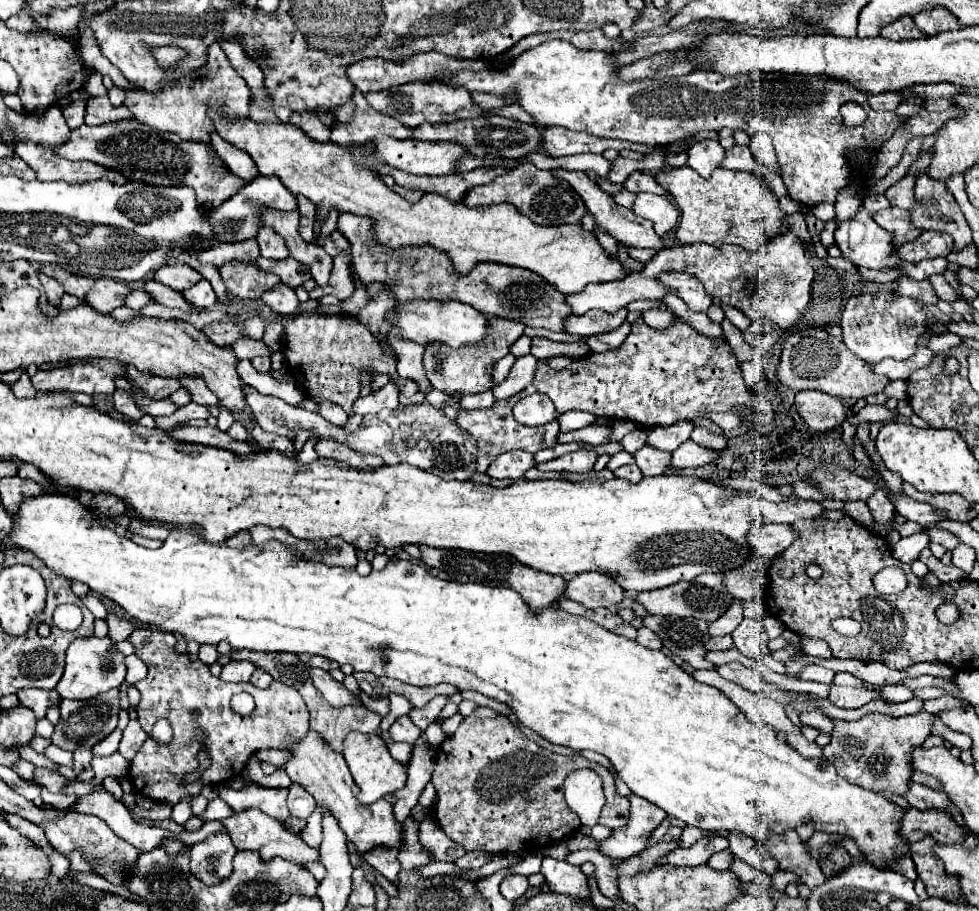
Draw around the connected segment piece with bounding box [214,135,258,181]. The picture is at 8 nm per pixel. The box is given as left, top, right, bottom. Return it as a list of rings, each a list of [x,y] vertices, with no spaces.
[[[214,135],[214,151],[218,151],[218,155],[224,159],[228,169],[234,175],[242,177],[244,181],[250,181],[250,179],[254,179],[258,175],[258,167],[252,161],[252,157],[246,151],[236,149],[228,141],[224,141],[220,135]]]

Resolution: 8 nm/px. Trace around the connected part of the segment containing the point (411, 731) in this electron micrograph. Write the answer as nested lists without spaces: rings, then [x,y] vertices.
[[[408,715],[404,717],[398,717],[392,727],[390,727],[390,735],[394,741],[404,741],[404,743],[410,743],[414,745],[416,739],[422,735],[422,731],[412,723],[412,719]]]

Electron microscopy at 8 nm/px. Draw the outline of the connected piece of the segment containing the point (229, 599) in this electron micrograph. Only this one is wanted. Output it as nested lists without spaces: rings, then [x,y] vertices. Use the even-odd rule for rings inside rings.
[[[42,493],[36,497],[28,497],[22,501],[12,515],[12,531],[10,531],[10,541],[24,549],[34,553],[38,559],[46,563],[50,571],[54,571],[60,577],[66,577],[68,581],[80,581],[86,583],[94,593],[104,595],[106,599],[114,601],[120,605],[130,619],[142,625],[156,627],[164,633],[172,635],[182,635],[188,641],[196,641],[198,645],[218,645],[220,641],[228,641],[232,649],[252,649],[252,651],[288,651],[288,653],[310,653],[310,655],[322,655],[326,659],[332,659],[340,665],[350,663],[354,671],[370,671],[374,675],[386,675],[394,677],[398,681],[404,681],[408,685],[416,687],[434,687],[440,683],[448,683],[456,687],[458,691],[478,691],[490,699],[496,699],[512,709],[512,713],[538,733],[542,739],[554,743],[554,745],[564,745],[574,751],[582,749],[592,749],[596,753],[602,753],[614,763],[618,769],[620,779],[630,787],[634,795],[640,795],[658,807],[662,807],[670,817],[676,817],[684,821],[686,825],[694,825],[698,829],[720,829],[720,831],[742,831],[750,835],[756,843],[762,843],[768,835],[782,835],[786,829],[796,827],[798,823],[806,821],[812,823],[816,831],[824,833],[840,833],[852,837],[860,849],[866,853],[868,861],[876,863],[878,867],[886,867],[886,861],[898,859],[908,853],[908,847],[902,845],[900,835],[898,835],[898,819],[902,817],[902,809],[894,805],[892,801],[884,799],[880,793],[866,791],[858,785],[848,783],[842,779],[834,767],[826,759],[804,759],[798,751],[790,749],[788,743],[776,739],[776,731],[770,725],[754,725],[748,721],[748,717],[716,687],[698,683],[692,675],[684,673],[670,657],[666,657],[662,651],[652,651],[636,641],[630,641],[626,637],[620,637],[616,633],[610,633],[602,627],[598,627],[594,621],[586,617],[576,617],[570,615],[562,609],[546,607],[546,609],[536,609],[532,611],[524,599],[512,591],[510,587],[488,587],[488,585],[478,585],[478,583],[458,583],[458,581],[442,581],[438,577],[432,577],[426,569],[414,565],[412,561],[396,561],[388,563],[384,571],[372,571],[368,577],[360,577],[356,569],[342,569],[342,567],[328,567],[324,563],[316,561],[296,561],[290,549],[278,541],[270,541],[264,549],[252,545],[248,549],[230,549],[226,545],[212,545],[200,539],[198,533],[192,531],[192,527],[174,527],[170,537],[164,541],[164,547],[160,549],[146,549],[136,545],[134,541],[116,535],[112,529],[96,525],[88,511],[82,507],[80,501],[66,497],[66,495],[50,495]]]

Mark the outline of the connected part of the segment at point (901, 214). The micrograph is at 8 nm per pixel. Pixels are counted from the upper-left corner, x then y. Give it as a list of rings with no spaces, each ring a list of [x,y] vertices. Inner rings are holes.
[[[888,207],[884,211],[874,213],[874,221],[892,235],[894,247],[900,247],[900,243],[914,241],[920,235],[916,227],[910,227],[910,211],[898,207]]]

